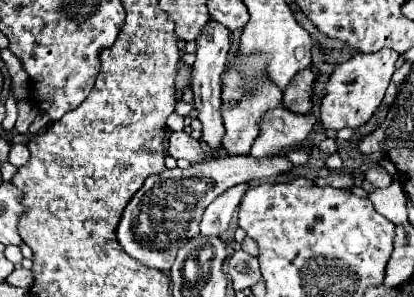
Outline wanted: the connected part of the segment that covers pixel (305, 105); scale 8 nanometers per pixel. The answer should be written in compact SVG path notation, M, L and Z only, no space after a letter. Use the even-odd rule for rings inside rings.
M306 67L292 79L288 85L288 91L284 91L284 109L296 113L296 115L308 115L310 111L310 93L312 93L312 83L316 77L316 67Z

